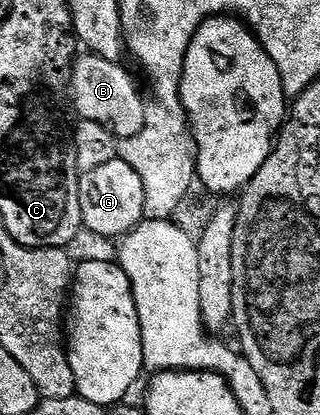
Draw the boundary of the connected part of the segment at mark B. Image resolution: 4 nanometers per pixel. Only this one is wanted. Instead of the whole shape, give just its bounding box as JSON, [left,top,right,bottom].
[70,52,144,139]

